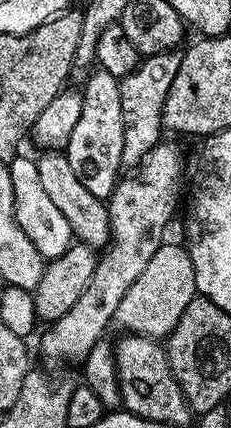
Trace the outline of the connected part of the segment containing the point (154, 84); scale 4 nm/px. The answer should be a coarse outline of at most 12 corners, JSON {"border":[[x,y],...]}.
{"border":[[180,53],[145,56],[119,78],[121,166],[135,167],[164,128]]}

